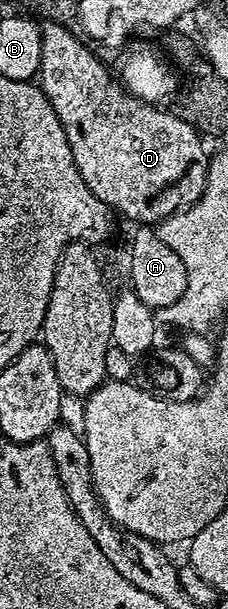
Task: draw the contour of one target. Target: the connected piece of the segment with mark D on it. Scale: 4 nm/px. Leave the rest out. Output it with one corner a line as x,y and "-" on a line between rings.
46,22
42,26
43,61
39,86
47,101
51,101
51,107
63,125
63,133
67,133
67,145
71,145
71,157
75,157
85,187
114,212
122,211
137,225
156,225
167,216
197,203
207,185
211,158
197,136
198,128
180,115
174,115
172,110
165,108
164,111
164,106
146,103
138,95
126,91
114,72
112,75
101,64
100,57
88,47
90,44
77,35
72,35
61,23

